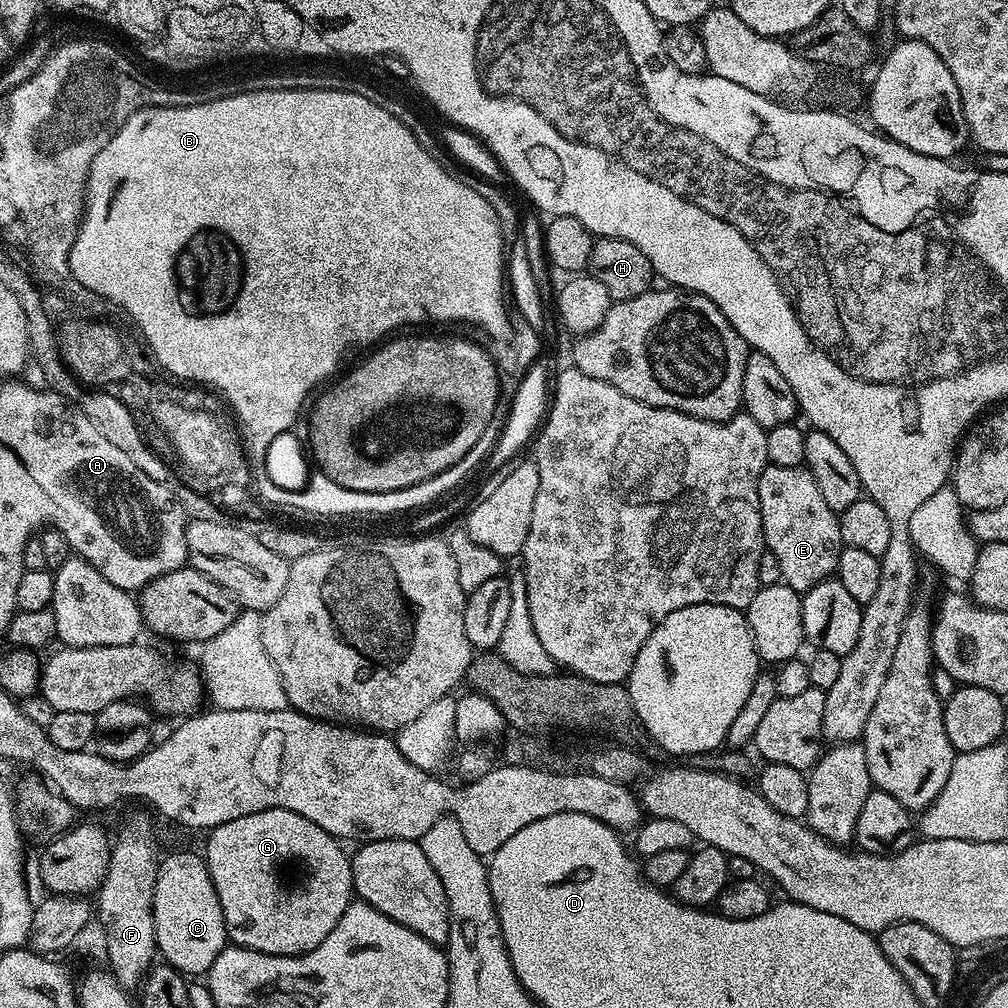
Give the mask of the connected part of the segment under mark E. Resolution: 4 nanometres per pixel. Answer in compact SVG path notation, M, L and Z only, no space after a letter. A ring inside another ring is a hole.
M769 464L762 470L758 482L758 502L762 514L764 542L770 556L776 559L780 567L783 583L801 594L809 592L818 582L829 579L835 573L844 539L840 533L840 517L830 506L826 506L822 493L818 491L818 482L809 474L807 467L778 466Z

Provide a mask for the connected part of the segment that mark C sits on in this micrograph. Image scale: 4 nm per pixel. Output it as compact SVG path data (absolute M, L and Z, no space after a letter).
M172 852L160 860L154 886L154 934L163 963L196 978L207 973L208 967L229 943L222 918L222 906L214 890L203 855L192 852Z

